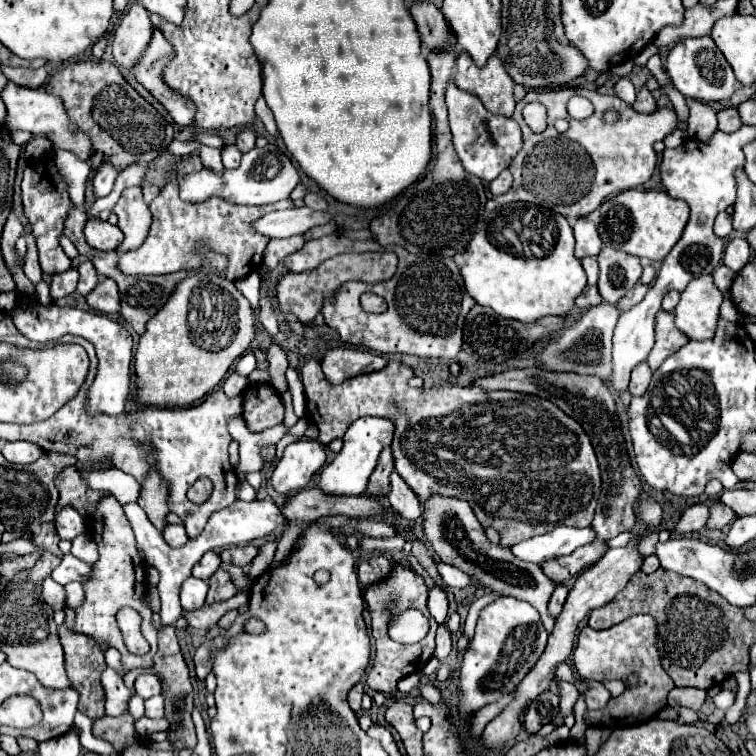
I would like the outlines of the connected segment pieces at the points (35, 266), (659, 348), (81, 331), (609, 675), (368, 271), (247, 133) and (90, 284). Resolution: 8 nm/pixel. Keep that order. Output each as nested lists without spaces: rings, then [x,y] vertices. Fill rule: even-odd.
[[[27,232],[25,238],[27,238],[27,256],[25,256],[23,272],[33,282],[33,286],[37,286],[41,282],[41,266],[37,260],[37,246],[35,246],[35,238],[31,232]]]
[[[665,310],[657,312],[655,346],[647,358],[647,364],[651,366],[651,370],[657,370],[665,358],[675,354],[679,348],[683,348],[689,342],[689,338],[675,328],[673,320],[675,320],[673,312],[665,312]]]
[[[35,298],[19,302],[15,306],[15,310],[11,312],[11,316],[13,316],[13,324],[17,326],[17,330],[33,342],[45,344],[49,340],[57,341],[66,334],[81,336],[81,338],[89,340],[95,346],[99,366],[97,366],[97,376],[87,390],[85,410],[87,410],[87,414],[109,414],[109,416],[117,416],[123,412],[125,402],[129,398],[129,364],[131,364],[133,338],[121,324],[117,324],[93,310],[61,308],[57,304],[41,306]]]
[[[649,614],[634,615],[609,630],[599,632],[585,626],[577,638],[573,662],[581,678],[603,682],[603,680],[625,680],[629,674],[639,676],[637,686],[627,686],[627,690],[621,696],[611,698],[605,708],[585,714],[585,720],[591,726],[611,726],[613,722],[613,728],[621,728],[647,722],[661,708],[667,706],[667,694],[675,686],[673,680],[661,668],[661,658],[657,650],[657,622]]]
[[[365,252],[365,254],[339,254],[335,258],[325,260],[321,266],[317,266],[311,272],[303,274],[285,274],[277,286],[277,300],[281,312],[291,312],[299,318],[303,324],[311,324],[311,320],[319,314],[325,298],[331,296],[331,292],[337,290],[343,282],[361,280],[367,284],[377,284],[389,280],[397,270],[397,256],[393,252]]]
[[[243,128],[243,130],[237,134],[235,144],[239,146],[241,152],[249,152],[249,150],[255,148],[255,138],[257,138],[257,130],[255,130],[255,128]]]
[[[87,260],[87,262],[83,262],[79,268],[79,274],[81,274],[81,278],[79,278],[79,284],[77,284],[77,292],[81,294],[81,296],[87,296],[95,286],[97,286],[97,272],[95,272],[95,268],[93,268],[93,264]]]

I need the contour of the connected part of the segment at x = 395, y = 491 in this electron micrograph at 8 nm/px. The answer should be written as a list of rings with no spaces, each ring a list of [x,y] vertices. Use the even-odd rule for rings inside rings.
[[[397,472],[391,474],[391,492],[387,498],[391,508],[405,520],[417,520],[421,516],[421,504],[415,492],[401,480]]]

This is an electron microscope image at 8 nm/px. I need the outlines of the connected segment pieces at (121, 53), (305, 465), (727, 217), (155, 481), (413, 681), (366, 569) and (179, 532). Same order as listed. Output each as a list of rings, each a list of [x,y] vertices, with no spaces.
[[[135,2],[123,16],[115,32],[115,40],[111,44],[115,64],[119,68],[133,70],[141,60],[143,52],[147,50],[153,30],[155,28],[149,20],[149,12],[139,2]]]
[[[301,438],[289,444],[271,476],[275,490],[281,494],[293,494],[305,488],[313,474],[325,466],[325,458],[325,446],[317,440]]]
[[[719,212],[717,214],[717,220],[715,220],[715,234],[721,236],[721,238],[727,238],[729,232],[733,230],[733,224],[731,224],[731,214],[727,212]]]
[[[151,468],[143,480],[141,496],[137,500],[157,530],[163,530],[167,526],[167,520],[165,520],[169,514],[169,506],[167,506],[169,492],[167,492],[167,488],[169,488],[169,484],[165,482],[165,478],[155,468]]]
[[[409,674],[407,678],[399,680],[399,692],[407,696],[407,694],[411,694],[417,688],[417,684],[419,684],[419,676],[417,674]]]
[[[373,552],[369,558],[365,558],[359,564],[357,576],[363,586],[373,586],[383,582],[391,574],[391,570],[393,570],[393,560],[389,560],[385,554]]]
[[[169,524],[169,526],[163,530],[163,537],[165,542],[169,546],[173,546],[173,548],[179,548],[179,546],[183,546],[183,544],[189,540],[185,528],[183,528],[183,526],[173,526],[173,524]]]

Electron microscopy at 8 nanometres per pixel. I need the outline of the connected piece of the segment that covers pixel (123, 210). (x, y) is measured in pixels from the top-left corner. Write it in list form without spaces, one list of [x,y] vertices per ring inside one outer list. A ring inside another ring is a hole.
[[[127,188],[121,194],[113,212],[119,218],[119,228],[125,232],[125,240],[121,242],[117,252],[129,252],[139,248],[145,242],[151,226],[151,212],[143,202],[141,188]]]

